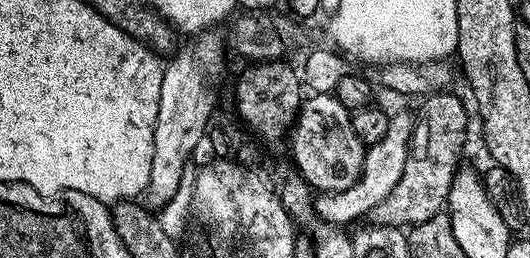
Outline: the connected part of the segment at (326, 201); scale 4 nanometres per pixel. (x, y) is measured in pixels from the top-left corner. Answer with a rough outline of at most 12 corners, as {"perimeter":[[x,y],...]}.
{"perimeter":[[393,112],[365,149],[355,186],[316,197],[318,217],[349,226],[395,190],[415,116]]}

